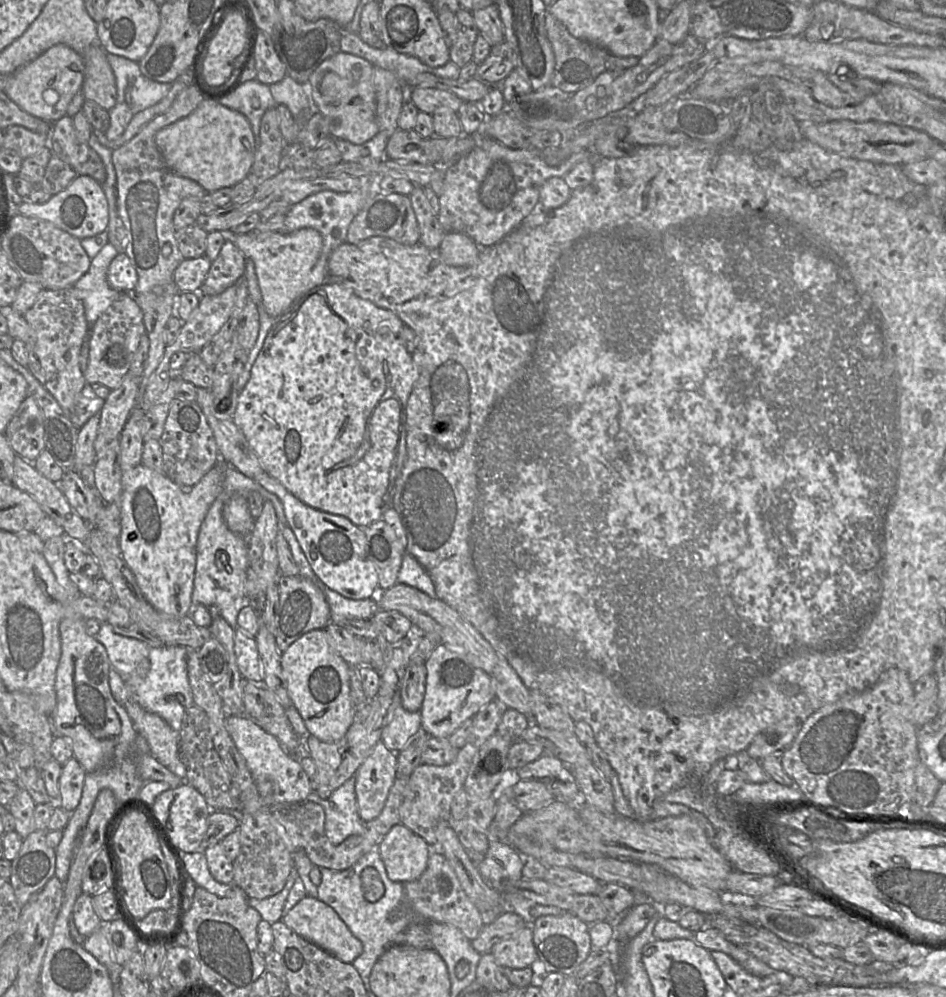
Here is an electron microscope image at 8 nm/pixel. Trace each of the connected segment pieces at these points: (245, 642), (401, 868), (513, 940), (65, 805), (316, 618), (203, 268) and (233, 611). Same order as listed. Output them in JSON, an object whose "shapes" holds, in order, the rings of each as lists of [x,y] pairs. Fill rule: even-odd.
{"shapes":[[[[236,629],[234,652],[242,678],[253,682],[263,682],[263,668],[255,637]]],[[[403,824],[390,829],[378,850],[389,880],[401,883],[417,879],[433,853],[433,847]]],[[[531,925],[497,942],[490,950],[495,962],[506,969],[523,969],[537,960]]],[[[71,758],[62,765],[59,778],[59,807],[70,815],[78,807],[86,772],[76,759]]],[[[280,576],[278,581],[278,605],[274,617],[274,637],[281,652],[292,643],[316,629],[326,628],[331,623],[330,607],[324,593],[311,580],[301,576]]],[[[205,255],[195,259],[184,259],[176,268],[173,281],[180,292],[198,292],[211,265],[212,261]]],[[[228,464],[225,465],[223,471],[223,488],[210,506],[199,531],[192,604],[194,607],[204,605],[214,609],[215,615],[219,615],[232,627],[236,627],[239,611],[249,605],[249,601],[245,597],[248,568],[248,537],[238,535],[229,530],[223,519],[223,507],[233,496],[243,496],[249,492],[258,492],[265,501],[272,503],[280,526],[287,525],[283,505],[277,496],[265,490],[254,479],[245,476]]]]}

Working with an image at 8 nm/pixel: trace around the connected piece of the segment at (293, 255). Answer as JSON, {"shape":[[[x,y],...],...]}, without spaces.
{"shape":[[[303,228],[292,233],[248,233],[228,239],[234,242],[246,258],[253,261],[262,295],[261,302],[268,315],[280,318],[305,295],[304,283],[322,250],[322,236],[317,230]]]}

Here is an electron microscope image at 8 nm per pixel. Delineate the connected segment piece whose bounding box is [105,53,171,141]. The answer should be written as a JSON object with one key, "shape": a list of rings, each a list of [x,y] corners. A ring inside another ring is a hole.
{"shape":[[[108,53],[107,59],[115,75],[117,86],[117,102],[109,110],[110,126],[105,132],[106,138],[112,141],[124,133],[128,124],[137,113],[157,104],[166,97],[171,84],[160,83],[146,78],[141,74],[139,64],[136,61],[110,53]]]}

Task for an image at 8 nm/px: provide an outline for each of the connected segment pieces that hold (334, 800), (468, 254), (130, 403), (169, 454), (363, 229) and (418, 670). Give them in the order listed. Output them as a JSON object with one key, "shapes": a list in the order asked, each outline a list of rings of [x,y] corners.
{"shapes":[[[[355,776],[337,788],[330,797],[322,799],[315,791],[305,801],[321,805],[325,811],[324,831],[328,840],[340,844],[353,834],[359,834],[364,824],[358,814],[355,795]]],[[[451,232],[443,238],[439,251],[443,261],[455,267],[470,267],[477,263],[481,248],[469,236]]],[[[125,376],[122,384],[112,390],[98,414],[99,427],[94,443],[97,458],[103,457],[108,446],[118,439],[136,406],[141,377]]],[[[174,399],[170,405],[163,433],[158,440],[162,447],[163,474],[188,493],[220,460],[221,455],[202,408],[194,401]]],[[[379,193],[372,196],[351,222],[346,242],[358,244],[373,236],[387,237],[406,245],[419,243],[418,222],[409,195]]],[[[424,663],[408,667],[400,686],[401,706],[409,711],[419,711],[425,695],[427,671]]]]}

